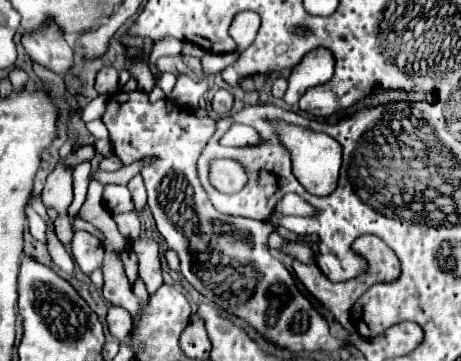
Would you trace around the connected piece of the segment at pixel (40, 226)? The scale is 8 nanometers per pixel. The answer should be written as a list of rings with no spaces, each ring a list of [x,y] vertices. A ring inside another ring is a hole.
[[[27,207],[27,221],[29,221],[29,231],[31,231],[31,235],[33,235],[35,239],[39,239],[39,241],[45,241],[45,229],[47,229],[47,225],[45,225],[43,217],[39,217],[39,215],[33,211],[33,207]]]

